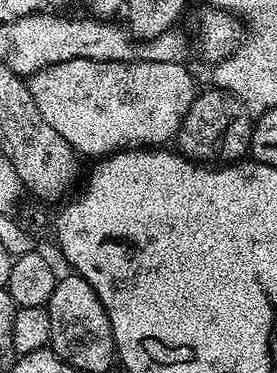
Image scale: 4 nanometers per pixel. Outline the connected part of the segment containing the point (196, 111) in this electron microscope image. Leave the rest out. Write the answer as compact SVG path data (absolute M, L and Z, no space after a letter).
M209 86L206 92L205 89L198 91L191 110L187 110L175 137L176 151L191 162L208 162L213 166L224 166L240 161L244 157L241 155L246 155L249 152L254 123L255 120L250 109L246 108L245 103L238 96L233 95L232 92L225 92L222 88Z

